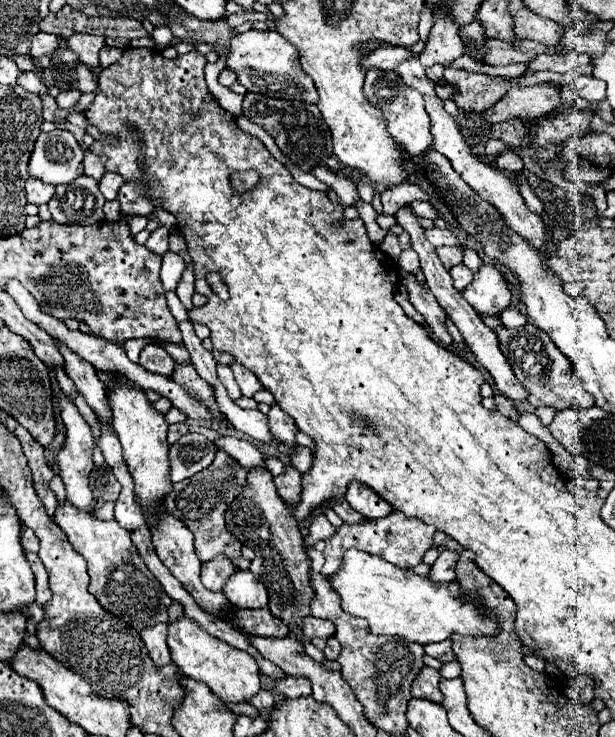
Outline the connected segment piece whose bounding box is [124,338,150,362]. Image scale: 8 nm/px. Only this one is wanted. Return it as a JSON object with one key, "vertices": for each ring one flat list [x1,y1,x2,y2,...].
{"vertices":[[140,338,140,340,128,340,128,342,124,342,124,350,126,350,126,354,128,354,128,358,132,360,132,362,138,362,138,356,140,356,140,352,142,352,142,346,146,346,150,340,144,340,144,338]]}

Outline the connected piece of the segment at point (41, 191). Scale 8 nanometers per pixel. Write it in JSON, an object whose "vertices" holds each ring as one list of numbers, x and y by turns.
{"vertices":[[28,178,26,180,26,194,28,194,28,202,40,206,40,204,46,204,52,200,54,186,48,186,36,178]]}

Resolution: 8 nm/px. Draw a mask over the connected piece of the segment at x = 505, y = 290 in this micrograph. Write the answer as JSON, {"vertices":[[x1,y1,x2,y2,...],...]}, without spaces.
{"vertices":[[484,264,484,272,474,276,462,296,480,316,500,316,510,306,512,290,492,264]]}

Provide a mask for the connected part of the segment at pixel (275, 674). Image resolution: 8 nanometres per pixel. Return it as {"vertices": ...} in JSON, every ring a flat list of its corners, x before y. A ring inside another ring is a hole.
{"vertices":[[254,652,252,656,256,658,256,662,258,662,260,670,262,670,266,676,270,676,270,678,284,678,284,676,286,676,286,674,284,674,282,670,278,670,278,668,276,668,276,664,272,664,270,660,264,660,262,656,256,656,256,652]]}

